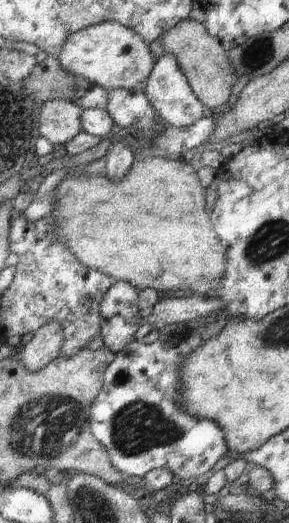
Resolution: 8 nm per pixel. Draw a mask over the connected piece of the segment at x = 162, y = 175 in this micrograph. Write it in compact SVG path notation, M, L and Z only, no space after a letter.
M145 157L141 160L135 160L125 178L120 182L112 182L106 175L104 176L72 176L62 180L56 190L58 207L51 213L54 217L55 232L57 238L68 246L68 249L81 261L86 267L101 271L115 280L124 280L131 283L136 289L143 290L152 287L156 291L165 291L168 296L182 294L184 291L192 291L194 294L214 295L219 279L224 275L227 259L225 252L227 247L217 238L211 222L211 212L207 208L206 188L200 184L197 176L197 170L190 163L180 161L178 158L159 158Z

